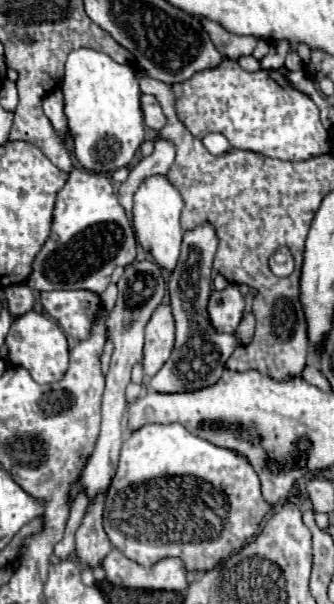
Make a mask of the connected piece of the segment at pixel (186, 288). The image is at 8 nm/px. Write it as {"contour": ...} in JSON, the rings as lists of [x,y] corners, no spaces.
{"contour":[[[208,223],[184,235],[178,265],[168,281],[168,293],[176,321],[176,343],[164,367],[154,377],[150,377],[150,387],[158,393],[188,393],[214,385],[224,371],[224,363],[238,347],[234,335],[224,335],[216,331],[208,315],[208,299],[212,293],[210,275],[216,247],[218,247],[216,233]]]}

